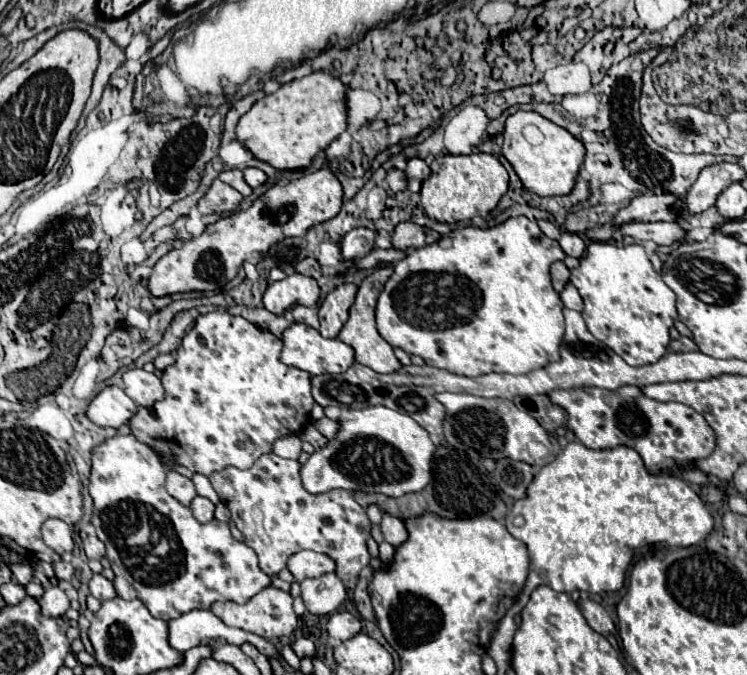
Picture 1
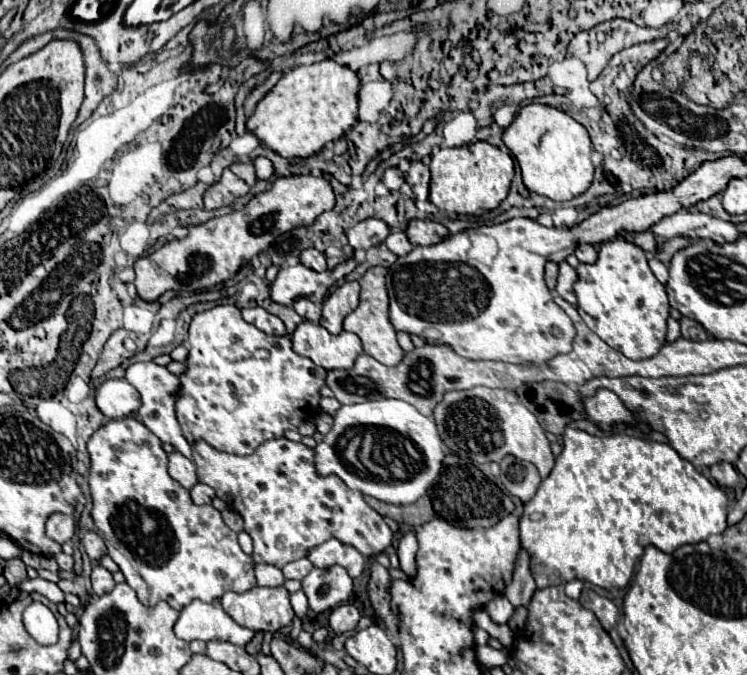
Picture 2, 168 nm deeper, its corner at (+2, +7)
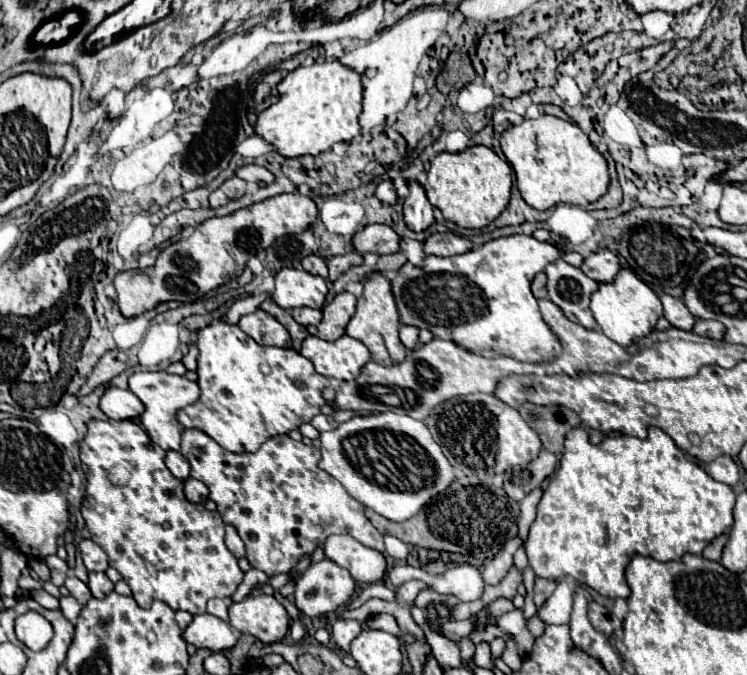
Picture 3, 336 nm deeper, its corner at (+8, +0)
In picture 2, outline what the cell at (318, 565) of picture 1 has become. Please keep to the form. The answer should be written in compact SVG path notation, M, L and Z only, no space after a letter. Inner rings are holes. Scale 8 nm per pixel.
M331 538L327 542L323 542L321 546L313 548L307 556L313 566L317 568L325 568L325 566L333 566L333 564L339 564L343 566L351 578L357 578L363 574L363 570L369 566L367 558L353 546L349 544L343 544L341 540L337 538Z

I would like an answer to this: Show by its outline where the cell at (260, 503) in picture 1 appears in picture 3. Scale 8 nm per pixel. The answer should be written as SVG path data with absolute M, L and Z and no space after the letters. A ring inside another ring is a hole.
M185 429L181 455L191 463L191 477L203 481L209 487L209 499L215 501L223 521L231 523L237 529L239 537L245 543L245 557L249 559L251 567L265 571L269 577L291 571L305 555L311 555L317 547L321 547L329 535L347 533L369 549L379 549L379 553L385 551L383 535L363 515L363 505L357 503L335 477L317 467L321 453L313 445L305 445L301 441L293 441L287 435L279 435L267 439L255 453L235 455L225 451L205 433L197 429Z

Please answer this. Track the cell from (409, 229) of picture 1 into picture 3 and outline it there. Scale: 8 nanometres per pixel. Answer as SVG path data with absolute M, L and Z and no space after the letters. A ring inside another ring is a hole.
M433 233L423 241L423 251L427 255L439 255L439 257L467 253L471 247L473 245L467 239L455 233Z

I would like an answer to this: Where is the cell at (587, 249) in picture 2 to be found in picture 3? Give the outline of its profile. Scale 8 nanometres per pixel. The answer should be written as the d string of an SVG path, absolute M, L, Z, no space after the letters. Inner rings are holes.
M599 249L595 253L591 253L589 257L583 259L581 269L583 273L593 279L593 281L601 281L601 283L609 283L613 281L613 277L619 271L619 259L617 255L613 255L609 249Z

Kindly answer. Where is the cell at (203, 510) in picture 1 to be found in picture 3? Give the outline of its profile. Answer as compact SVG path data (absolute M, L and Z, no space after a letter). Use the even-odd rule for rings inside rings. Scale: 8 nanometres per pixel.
M187 479L185 481L185 497L191 503L205 503L209 497L209 489L205 487L205 483L201 483L197 479Z

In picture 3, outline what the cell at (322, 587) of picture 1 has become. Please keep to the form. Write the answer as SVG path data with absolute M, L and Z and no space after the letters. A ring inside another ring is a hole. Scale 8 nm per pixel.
M319 561L305 569L295 583L295 605L307 617L319 617L345 605L355 591L349 571L333 561Z

